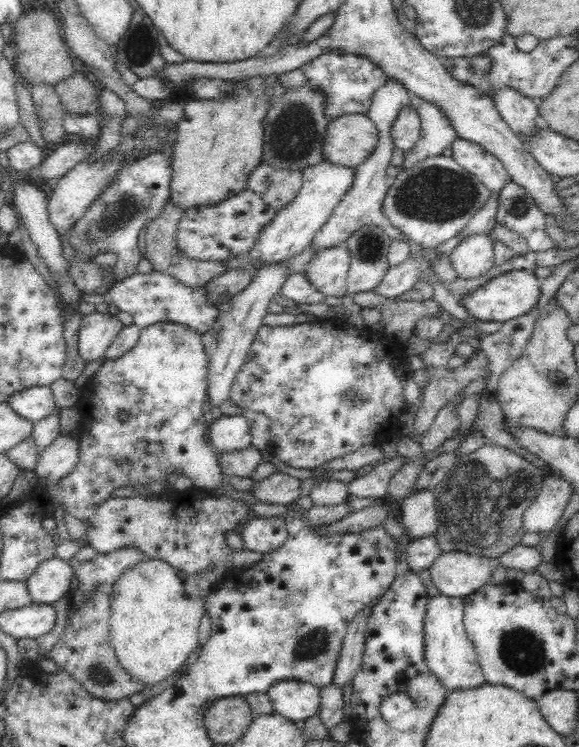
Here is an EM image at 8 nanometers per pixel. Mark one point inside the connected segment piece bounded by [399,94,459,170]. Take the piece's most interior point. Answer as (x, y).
(437, 133)

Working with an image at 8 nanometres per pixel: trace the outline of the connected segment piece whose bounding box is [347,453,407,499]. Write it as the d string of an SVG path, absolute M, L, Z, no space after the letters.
M398 453L380 462L369 474L353 479L348 484L348 493L366 498L386 499L387 486L407 462L407 455Z

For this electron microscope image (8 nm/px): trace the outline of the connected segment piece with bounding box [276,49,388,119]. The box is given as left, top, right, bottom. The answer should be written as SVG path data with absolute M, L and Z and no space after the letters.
M326 49L323 53L318 53L310 62L302 64L300 68L284 72L276 78L284 88L313 88L321 92L325 98L323 113L331 119L345 114L365 115L374 91L388 80L386 72L369 56L348 53L344 49Z

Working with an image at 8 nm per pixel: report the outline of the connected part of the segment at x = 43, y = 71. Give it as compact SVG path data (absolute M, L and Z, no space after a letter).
M45 9L24 11L13 23L12 45L18 54L14 66L22 80L32 86L34 83L55 82L72 76L78 62L71 55L66 43L60 35L60 24L56 15Z

